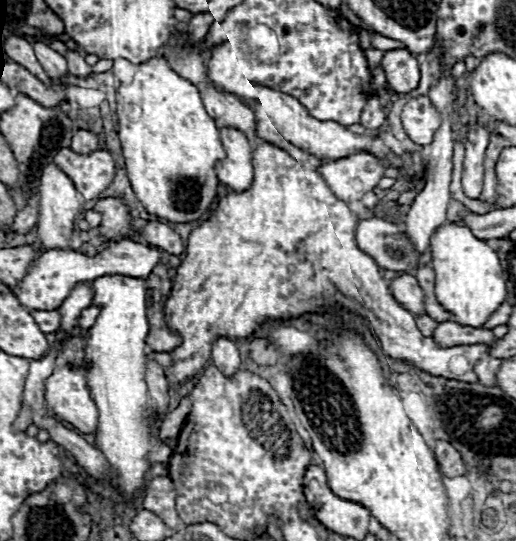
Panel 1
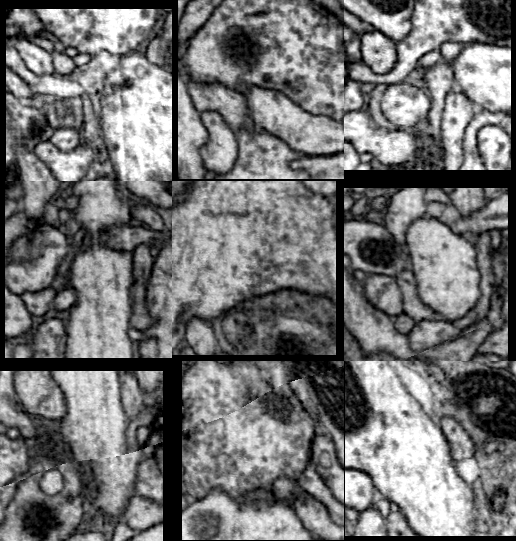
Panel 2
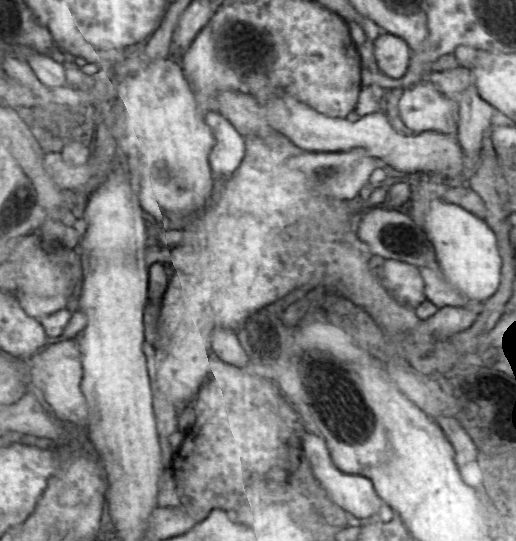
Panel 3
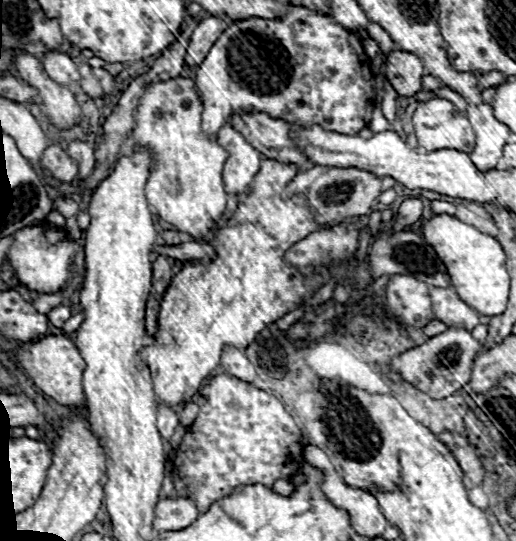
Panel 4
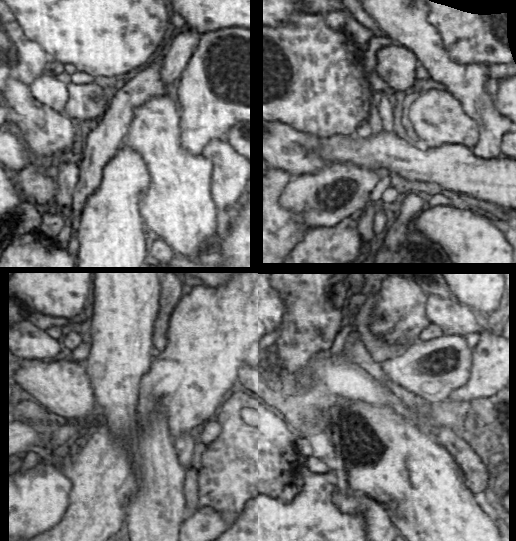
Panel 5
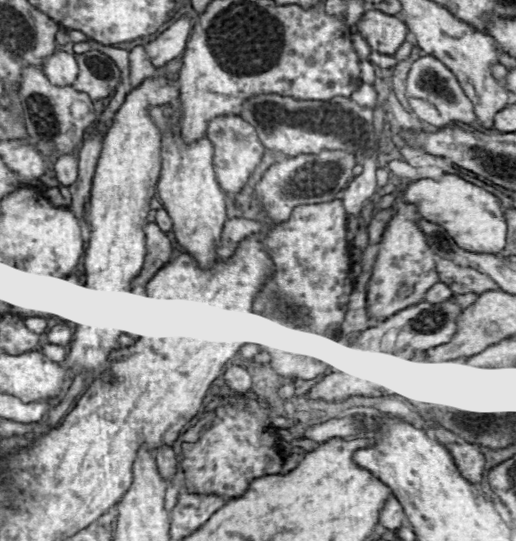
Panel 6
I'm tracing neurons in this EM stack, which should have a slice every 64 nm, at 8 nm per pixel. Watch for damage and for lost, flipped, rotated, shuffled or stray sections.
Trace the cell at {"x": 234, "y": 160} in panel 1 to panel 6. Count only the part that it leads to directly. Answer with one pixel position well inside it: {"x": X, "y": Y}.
{"x": 237, "y": 147}

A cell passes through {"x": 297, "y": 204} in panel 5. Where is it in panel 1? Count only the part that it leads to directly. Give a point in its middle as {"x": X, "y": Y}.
{"x": 350, "y": 178}

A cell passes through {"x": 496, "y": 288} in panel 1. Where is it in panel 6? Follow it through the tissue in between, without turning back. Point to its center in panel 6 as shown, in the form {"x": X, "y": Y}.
{"x": 472, "y": 215}

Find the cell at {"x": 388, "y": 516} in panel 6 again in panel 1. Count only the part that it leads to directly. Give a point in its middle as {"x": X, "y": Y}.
{"x": 343, "y": 517}

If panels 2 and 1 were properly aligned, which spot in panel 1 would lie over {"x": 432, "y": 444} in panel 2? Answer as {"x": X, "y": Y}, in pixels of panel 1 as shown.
{"x": 425, "y": 462}

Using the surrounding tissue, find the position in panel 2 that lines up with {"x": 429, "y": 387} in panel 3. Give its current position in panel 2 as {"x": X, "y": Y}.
{"x": 429, "y": 383}

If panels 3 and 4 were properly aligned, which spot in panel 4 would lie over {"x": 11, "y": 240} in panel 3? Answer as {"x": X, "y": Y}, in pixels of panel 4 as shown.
{"x": 16, "y": 231}

